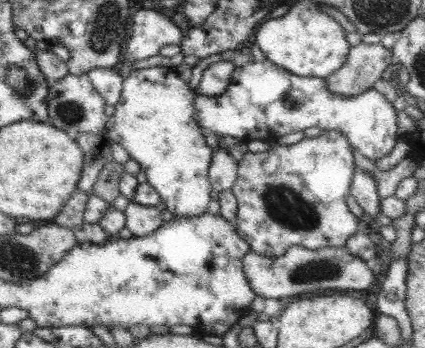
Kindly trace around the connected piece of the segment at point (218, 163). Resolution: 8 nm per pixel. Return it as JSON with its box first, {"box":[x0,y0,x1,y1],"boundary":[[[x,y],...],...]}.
{"box":[208,148,237,191],"boundary":[[[225,148],[214,150],[208,179],[212,189],[216,191],[230,190],[237,178],[237,161],[235,155]]]}

